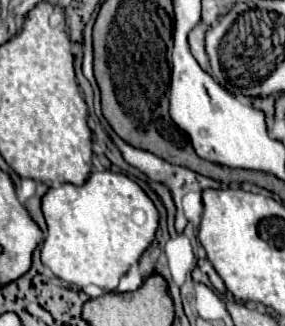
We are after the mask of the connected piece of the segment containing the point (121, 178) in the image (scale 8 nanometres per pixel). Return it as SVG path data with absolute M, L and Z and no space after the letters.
M93 171L83 185L49 187L41 209L49 229L41 247L43 265L71 285L97 285L107 291L115 291L129 265L139 261L159 223L159 213L145 191L127 175L113 171Z

